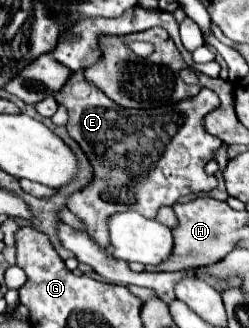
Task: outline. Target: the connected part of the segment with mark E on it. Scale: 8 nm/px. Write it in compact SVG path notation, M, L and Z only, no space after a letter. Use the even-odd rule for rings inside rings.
M76 71L76 73L74 73L74 75L72 75L72 77L70 77L70 79L68 79L68 83L66 83L66 87L62 87L62 89L64 89L64 91L60 91L60 93L56 93L56 97L54 97L54 99L56 99L56 101L58 101L58 103L62 103L62 105L64 105L64 107L66 107L66 109L68 109L68 123L66 123L66 129L68 129L68 133L70 133L70 137L72 137L72 139L76 139L76 141L78 141L78 143L80 143L80 147L82 147L82 149L84 149L84 151L86 151L86 155L88 155L88 159L90 159L90 163L92 163L92 167L94 167L94 181L92 181L92 185L90 185L90 187L86 187L86 189L84 189L84 191L78 191L78 193L74 193L74 195L70 195L70 197L68 197L68 209L70 209L70 211L74 211L74 215L78 215L78 217L80 217L80 219L82 219L82 221L84 221L84 223L86 223L86 233L88 233L88 235L90 235L90 237L92 237L92 239L94 239L94 241L96 241L96 243L98 243L98 245L102 245L102 247L108 247L108 243L110 243L110 241L108 241L108 237L106 237L106 219L110 219L110 215L116 215L116 213L118 213L118 211L138 211L138 181L156 181L156 185L154 185L154 187L158 187L158 189L154 189L154 195L158 195L158 197L160 197L160 201L162 201L162 203L166 203L166 205L174 205L174 203L176 203L176 201L178 201L178 197L182 197L182 195L190 195L190 193L200 193L200 191L212 191L212 189L214 189L214 187L216 187L216 177L212 177L212 175L206 175L206 173L204 173L204 165L206 165L206 163L208 163L208 161L210 161L210 159L212 159L212 151L214 151L214 149L218 149L218 147L220 147L220 145L222 145L222 141L220 141L220 139L218 139L218 137L214 137L214 135L210 135L210 133L206 133L206 131L204 131L204 125L202 125L202 117L204 117L204 115L206 115L206 113L210 113L210 111L212 111L212 109L216 109L216 107L218 107L218 103L220 103L220 99L218 99L218 95L214 95L214 91L210 91L210 89L200 89L200 93L198 93L198 95L196 95L196 97L192 97L192 99L184 99L184 101L182 101L182 103L174 103L174 105L166 105L166 107L154 107L154 109L124 109L124 107L120 107L120 105L118 105L118 103L114 103L114 101L112 101L112 99L108 99L108 97L106 97L106 95L104 95L104 93L102 93L102 91L100 91L100 89L98 89L98 87L96 87L96 85L92 85L92 83L88 83L88 81L86 81L86 79L84 79L84 75L82 75L82 71ZM152 153L160 153L160 157L162 157L162 161L160 161L160 163L156 163L156 165L154 165L154 161L150 161L150 159L152 159L152 157L146 157L146 155L152 155Z

